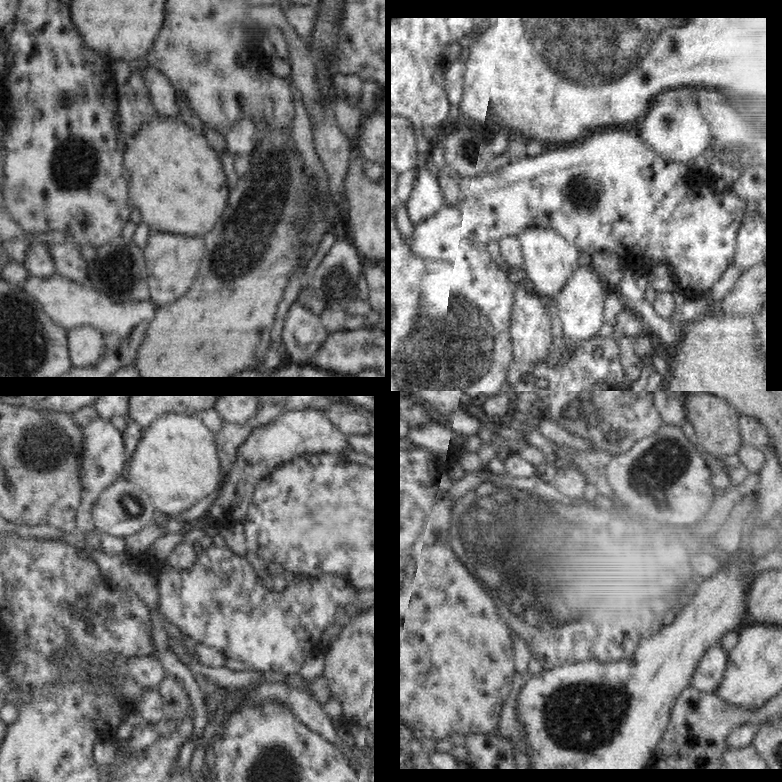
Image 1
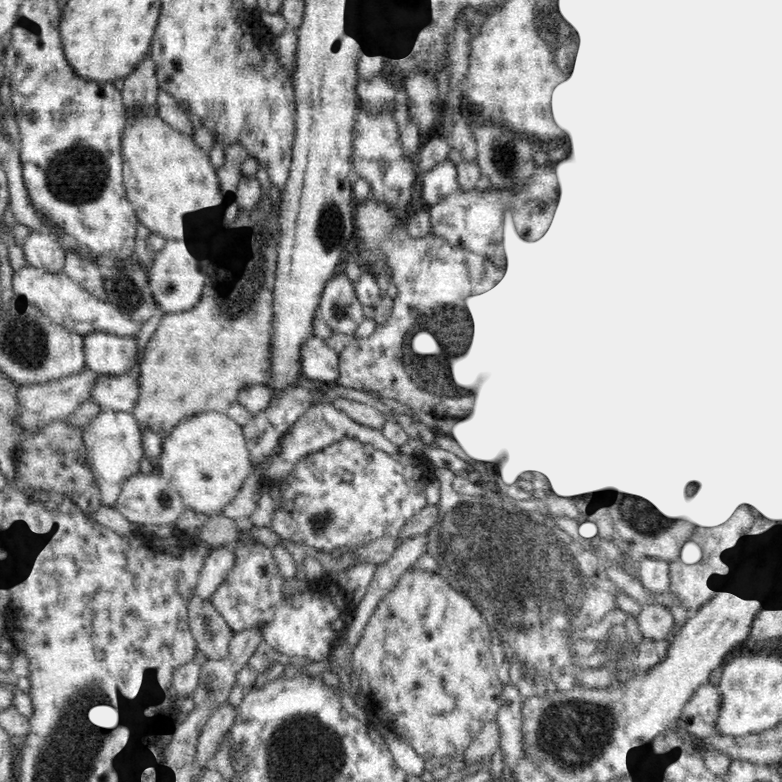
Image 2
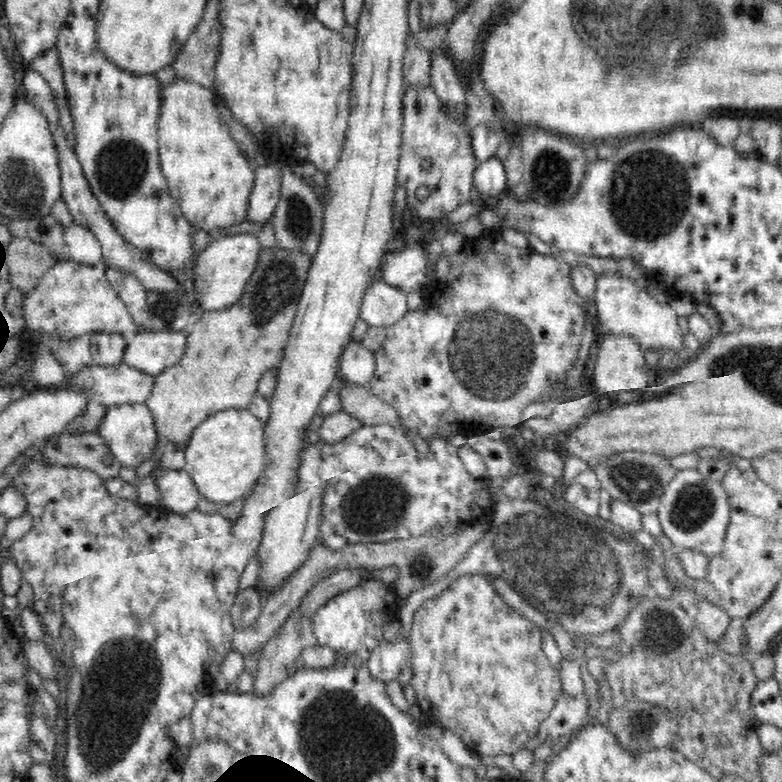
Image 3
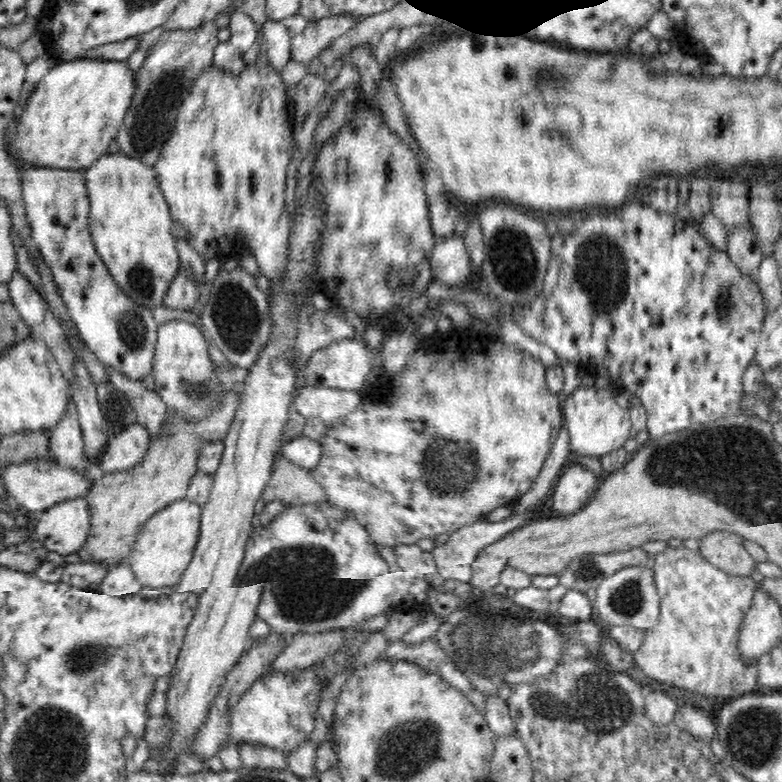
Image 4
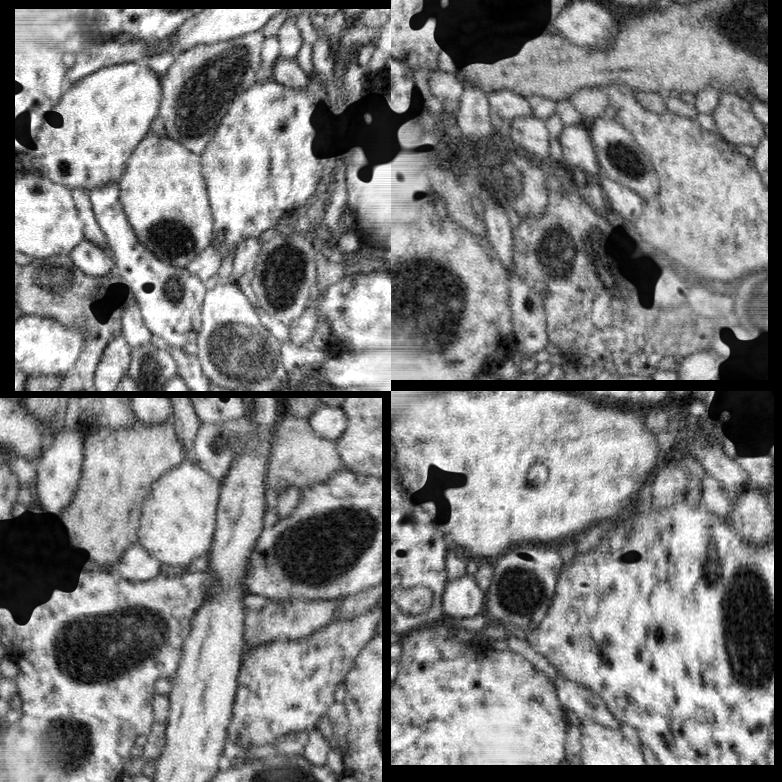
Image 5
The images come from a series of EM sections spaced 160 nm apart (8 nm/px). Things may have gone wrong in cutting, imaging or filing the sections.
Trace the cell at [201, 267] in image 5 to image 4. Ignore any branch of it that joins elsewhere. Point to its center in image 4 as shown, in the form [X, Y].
[184, 293]

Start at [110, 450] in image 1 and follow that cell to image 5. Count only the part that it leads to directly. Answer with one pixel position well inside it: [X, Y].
[60, 468]

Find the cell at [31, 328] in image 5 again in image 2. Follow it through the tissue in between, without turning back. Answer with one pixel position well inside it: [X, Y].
[66, 302]

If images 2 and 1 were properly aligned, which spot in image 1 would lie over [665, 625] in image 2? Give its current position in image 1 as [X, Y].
[677, 599]

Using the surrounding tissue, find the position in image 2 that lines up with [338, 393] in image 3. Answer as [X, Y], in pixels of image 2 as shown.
[315, 409]

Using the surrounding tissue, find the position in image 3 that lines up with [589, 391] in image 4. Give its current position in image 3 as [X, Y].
[637, 303]

